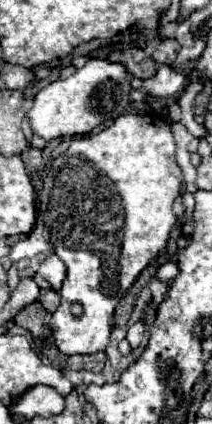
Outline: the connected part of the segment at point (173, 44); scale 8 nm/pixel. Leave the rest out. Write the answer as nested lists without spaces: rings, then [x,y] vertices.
[[[163,39],[163,41],[155,47],[155,51],[153,51],[153,59],[155,59],[157,63],[171,65],[171,63],[175,61],[179,49],[181,49],[181,45],[179,45],[175,39]]]

